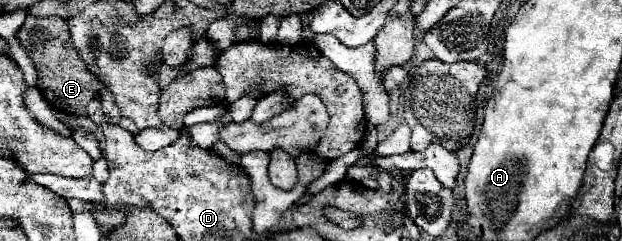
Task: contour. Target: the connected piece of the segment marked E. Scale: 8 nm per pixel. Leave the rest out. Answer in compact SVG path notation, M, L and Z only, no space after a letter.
M27 16L23 26L17 30L17 40L23 46L23 50L33 60L33 66L37 70L37 88L41 90L43 98L47 98L49 106L75 116L87 116L87 104L93 100L95 94L101 94L103 102L105 98L113 96L109 88L95 78L85 66L85 62L79 58L77 50L73 48L71 36L69 36L69 24L61 16L45 16L45 18L33 18Z

